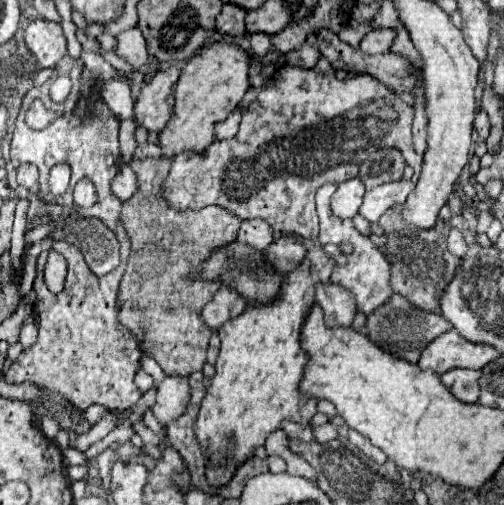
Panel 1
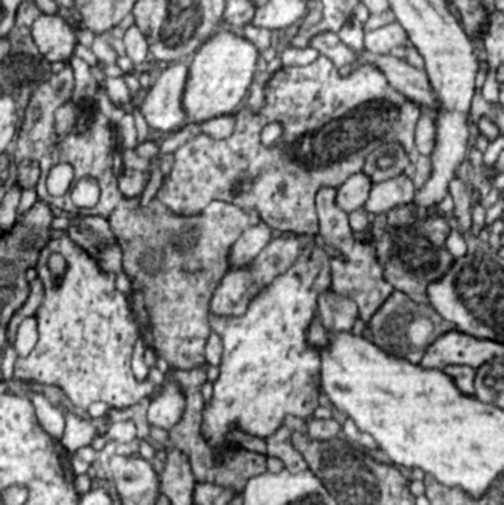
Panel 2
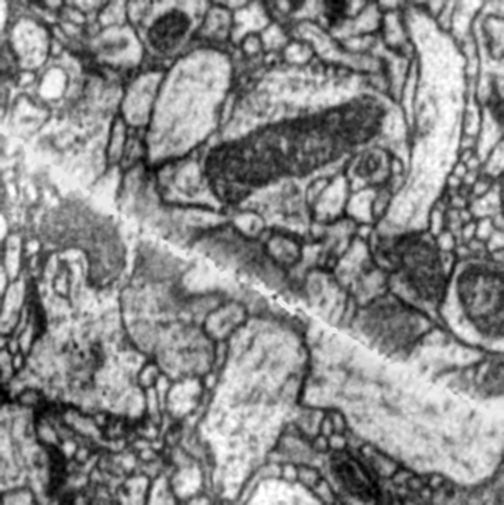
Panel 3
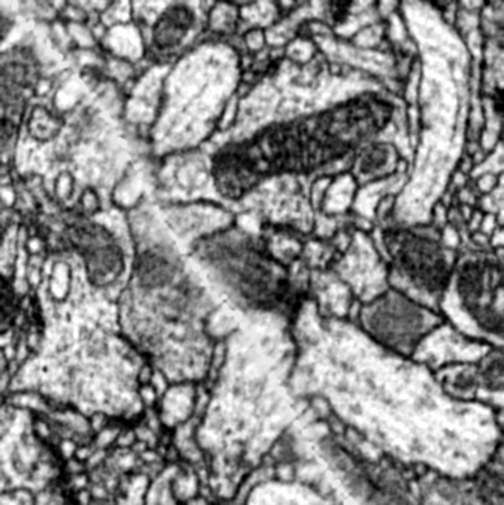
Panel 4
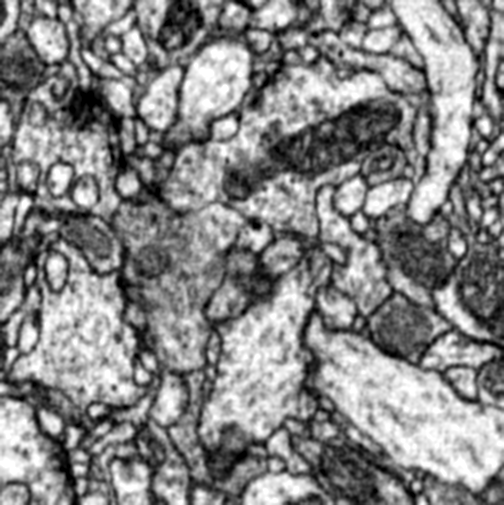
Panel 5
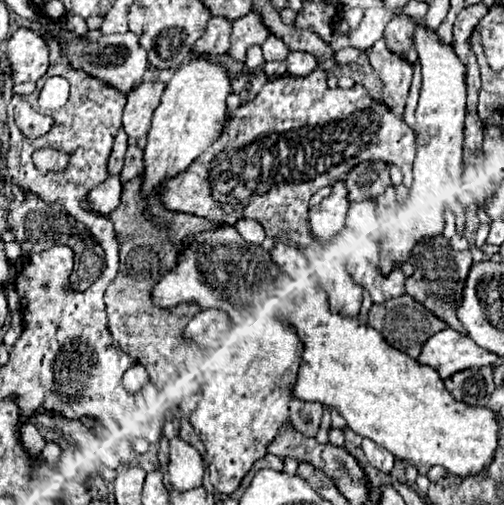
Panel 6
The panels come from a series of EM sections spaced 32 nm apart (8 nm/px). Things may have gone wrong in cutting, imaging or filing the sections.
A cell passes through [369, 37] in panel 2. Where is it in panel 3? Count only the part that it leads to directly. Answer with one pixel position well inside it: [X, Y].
[358, 44]

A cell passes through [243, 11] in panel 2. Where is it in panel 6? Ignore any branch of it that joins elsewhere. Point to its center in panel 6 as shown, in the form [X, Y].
[217, 42]

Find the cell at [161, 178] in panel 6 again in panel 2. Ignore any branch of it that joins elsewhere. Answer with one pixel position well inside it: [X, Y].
[224, 68]

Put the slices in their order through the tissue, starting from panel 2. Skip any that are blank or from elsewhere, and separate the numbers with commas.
2, 5, 1, 4, 3, 6

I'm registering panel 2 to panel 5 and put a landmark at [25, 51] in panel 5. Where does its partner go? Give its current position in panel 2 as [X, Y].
[25, 51]

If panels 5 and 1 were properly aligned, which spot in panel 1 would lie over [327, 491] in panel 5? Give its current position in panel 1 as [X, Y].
[327, 491]

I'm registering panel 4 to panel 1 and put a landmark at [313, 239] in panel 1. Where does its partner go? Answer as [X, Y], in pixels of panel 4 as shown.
[308, 232]

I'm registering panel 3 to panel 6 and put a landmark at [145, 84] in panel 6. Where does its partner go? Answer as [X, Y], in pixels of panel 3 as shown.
[142, 75]

